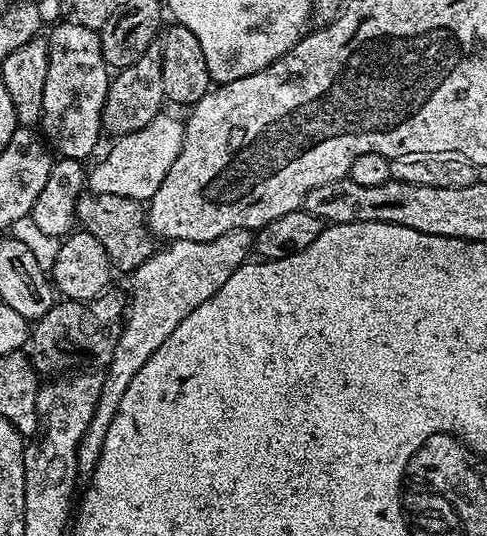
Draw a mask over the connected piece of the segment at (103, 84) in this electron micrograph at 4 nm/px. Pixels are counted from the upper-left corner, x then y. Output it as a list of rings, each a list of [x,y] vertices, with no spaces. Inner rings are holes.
[[[67,19],[51,26],[46,67],[46,91],[42,91],[44,113],[39,128],[61,158],[83,162],[102,138],[100,112],[104,109],[110,84],[110,70],[102,59],[99,32]],[[44,129],[44,131],[43,131]],[[56,149],[57,151],[56,151]]]

